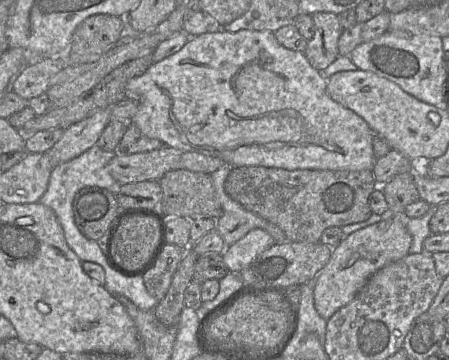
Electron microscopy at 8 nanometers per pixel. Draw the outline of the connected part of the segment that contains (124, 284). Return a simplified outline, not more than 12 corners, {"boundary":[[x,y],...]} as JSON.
{"boundary":[[105,270],[104,287],[126,297],[141,310],[154,310],[158,300],[142,276]]}

